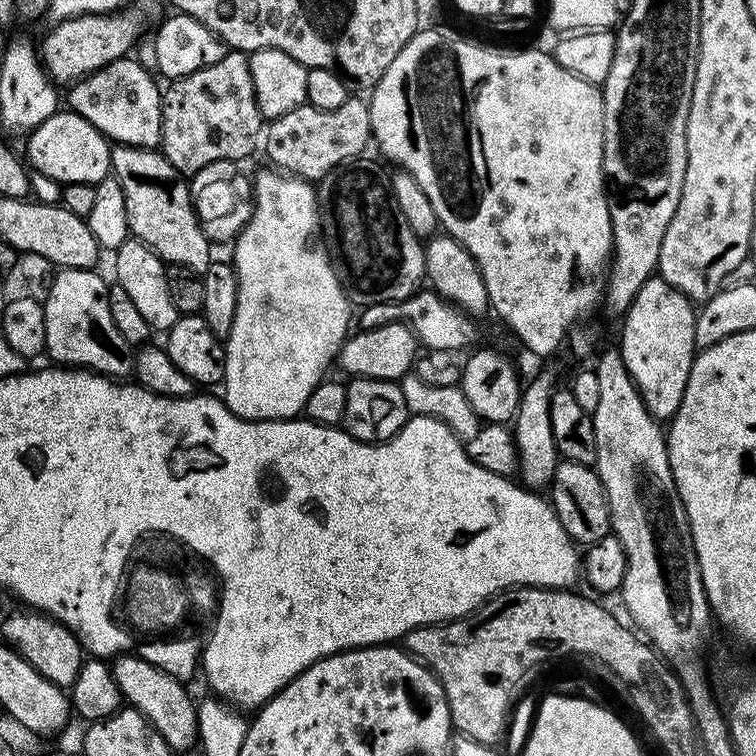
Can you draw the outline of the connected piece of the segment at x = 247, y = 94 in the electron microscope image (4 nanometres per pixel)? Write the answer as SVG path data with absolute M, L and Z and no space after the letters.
M225 51L222 62L194 70L194 74L171 81L163 89L159 151L182 174L196 173L215 160L240 162L255 144L257 147L262 117L248 59L243 52Z

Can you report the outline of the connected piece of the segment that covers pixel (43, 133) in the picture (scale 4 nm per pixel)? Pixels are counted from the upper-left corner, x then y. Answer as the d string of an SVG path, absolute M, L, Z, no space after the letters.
M58 110L27 135L27 163L58 184L100 184L102 178L111 175L112 146L108 138L77 112Z

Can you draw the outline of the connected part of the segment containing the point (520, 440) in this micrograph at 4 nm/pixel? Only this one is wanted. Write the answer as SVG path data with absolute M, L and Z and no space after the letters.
M540 372L529 384L527 381L523 385L520 393L520 405L516 407L514 437L518 480L523 487L529 490L547 489L554 478L558 453L556 451L554 430L550 430L550 402L552 401L552 395L556 393L557 387L558 381L556 381L554 373Z

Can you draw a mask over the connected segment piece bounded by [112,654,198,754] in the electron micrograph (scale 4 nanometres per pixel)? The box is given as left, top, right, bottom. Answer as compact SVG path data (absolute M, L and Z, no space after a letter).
M121 654L115 657L112 673L118 682L121 697L131 707L136 708L158 730L158 734L167 742L173 753L180 754L198 740L196 730L197 701L188 697L188 692L181 681L170 674L158 670L158 666L150 666L139 654Z

